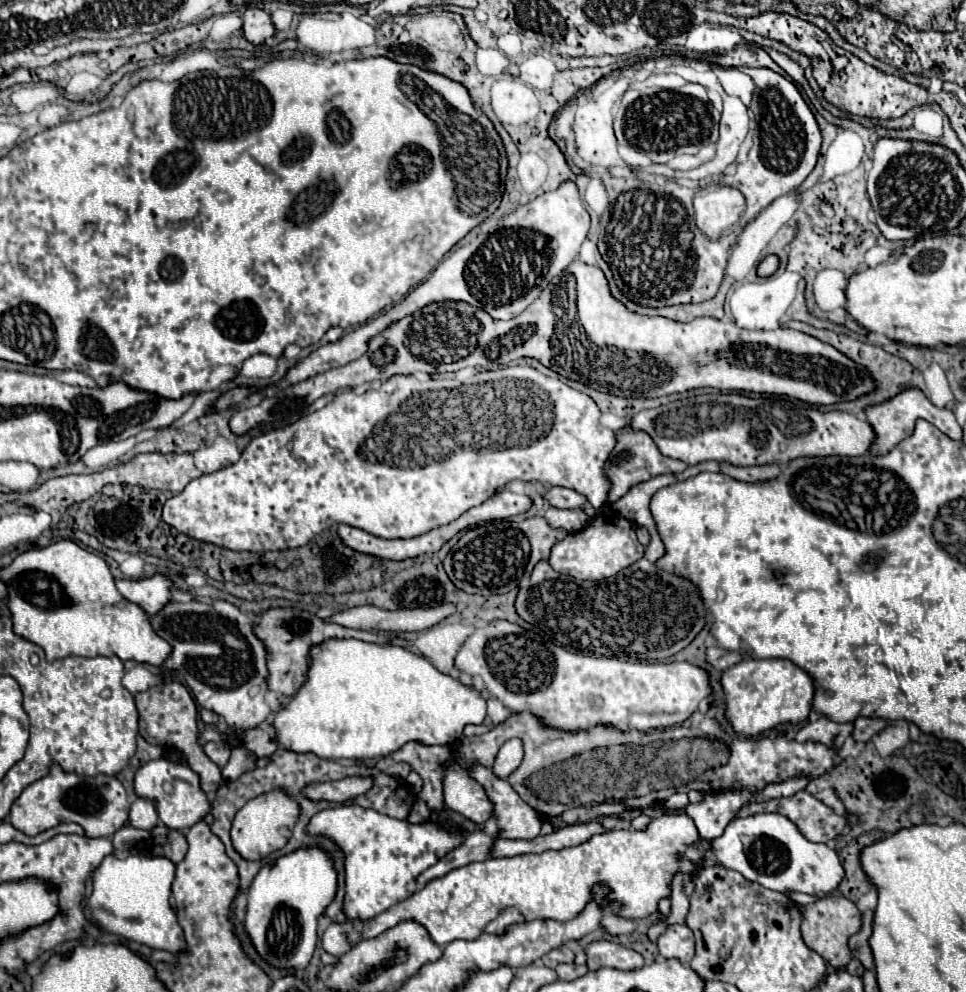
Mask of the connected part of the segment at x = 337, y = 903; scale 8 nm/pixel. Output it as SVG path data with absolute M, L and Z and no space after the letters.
M339 888L337 890L337 894L335 894L335 898L333 898L333 902L325 908L325 916L327 918L331 918L333 922L337 922L337 924L343 924L345 922L345 914L341 912L341 900L343 900L343 896L345 896L345 890L343 888Z

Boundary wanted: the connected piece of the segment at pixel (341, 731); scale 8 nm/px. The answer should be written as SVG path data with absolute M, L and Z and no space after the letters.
M327 640L311 650L307 682L293 696L289 706L277 712L277 742L293 752L313 752L321 758L379 758L393 754L409 740L423 744L453 746L463 734L465 724L483 724L485 700L473 688L441 674L429 660L401 648L379 646L361 640Z

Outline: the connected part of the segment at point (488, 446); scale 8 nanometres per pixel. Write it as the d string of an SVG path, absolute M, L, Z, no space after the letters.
M513 366L513 368L495 370L495 372L479 372L465 382L446 378L444 375L435 377L422 372L409 374L409 376L395 374L389 380L385 380L379 390L367 390L363 394L341 390L321 410L315 410L289 426L275 428L267 434L253 438L249 442L249 448L241 452L241 458L235 464L221 468L219 472L199 476L191 480L183 488L183 492L179 492L177 496L171 496L163 504L163 522L167 522L171 528L175 528L181 534L187 534L195 540L209 542L209 544L215 544L227 550L267 552L267 550L285 550L285 548L305 546L311 540L311 536L323 532L331 524L349 524L349 526L361 528L373 536L387 538L387 540L415 538L433 528L453 522L457 516L461 516L469 508L485 502L489 496L499 492L511 480L523 480L523 482L539 480L541 484L549 484L549 486L565 486L565 488L577 490L579 494L583 494L593 508L601 508L609 492L609 480L605 480L605 472L601 472L601 468L605 468L605 460L609 458L609 452L613 450L615 434L613 430L605 428L599 418L601 418L601 412L587 394L567 386L559 378L541 374L539 370L531 366Z

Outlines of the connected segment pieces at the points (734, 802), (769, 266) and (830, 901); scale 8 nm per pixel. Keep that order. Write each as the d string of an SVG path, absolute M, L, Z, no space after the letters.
M727 790L705 794L701 802L689 804L685 812L695 820L703 840L721 836L725 826L737 816L737 812L755 798L755 790Z
M767 256L759 262L757 266L757 276L761 278L767 278L767 276L773 276L775 270L777 270L777 264L779 264L779 258L777 256Z
M825 896L813 904L803 906L803 924L801 924L803 942L833 968L845 968L849 964L851 950L847 942L853 934L859 932L859 928L861 928L861 912L851 900L843 896Z

